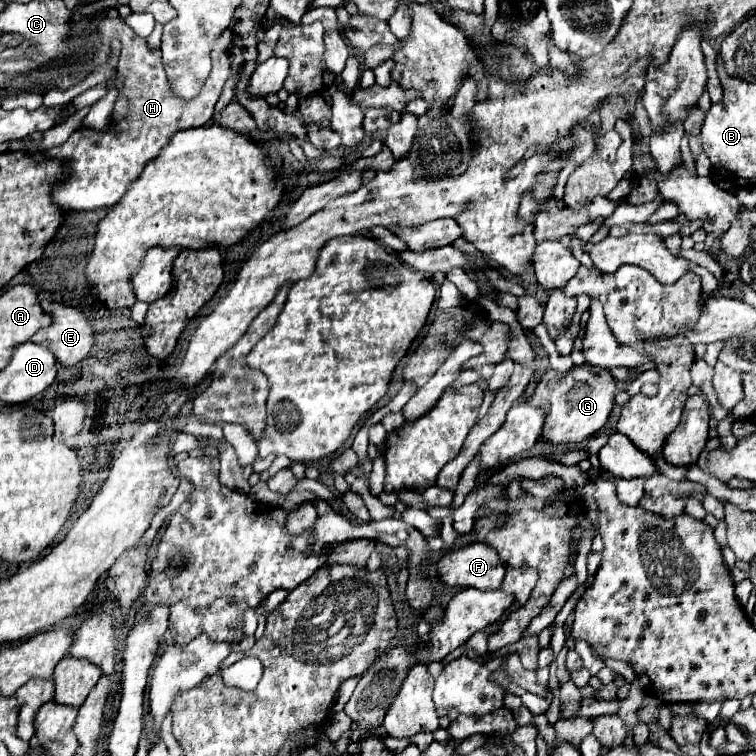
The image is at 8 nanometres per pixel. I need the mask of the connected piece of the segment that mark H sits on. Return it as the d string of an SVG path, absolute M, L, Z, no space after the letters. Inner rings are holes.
M101 18L99 30L97 30L97 36L103 42L101 50L93 58L83 62L81 72L77 76L73 76L73 78L63 76L61 80L57 80L55 88L67 90L67 88L75 86L77 82L81 82L87 76L87 72L91 72L95 66L105 64L109 60L109 52L111 52L109 44L115 34L121 36L123 50L119 56L117 76L113 80L107 80L107 84L109 84L109 88L115 88L121 78L121 94L115 100L115 108L111 114L111 120L113 120L111 130L119 130L119 134L115 134L111 130L97 132L97 130L89 130L89 128L77 128L73 132L73 136L69 136L67 142L47 150L47 154L51 158L63 160L71 168L69 178L63 182L57 182L55 190L53 190L55 204L67 212L85 212L85 210L115 206L125 196L129 184L135 178L139 178L139 172L145 168L145 164L155 160L155 156L159 156L159 152L169 144L169 140L175 132L205 126L213 118L213 110L221 96L223 84L233 76L231 56L227 56L227 48L233 46L233 32L227 30L215 40L215 46L211 52L213 70L207 76L205 84L201 86L199 94L191 100L183 100L173 92L173 88L167 80L159 50L151 52L147 48L147 42L143 38L135 38L133 30L123 20Z

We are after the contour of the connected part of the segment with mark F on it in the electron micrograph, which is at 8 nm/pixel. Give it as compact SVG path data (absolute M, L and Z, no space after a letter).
M467 544L459 552L447 552L437 562L437 576L449 588L499 588L505 564L487 544Z

